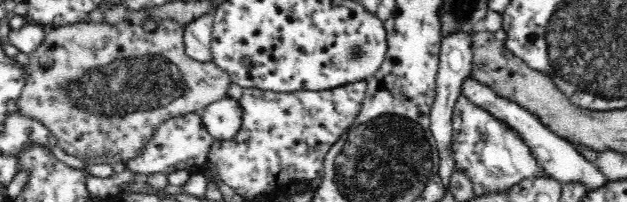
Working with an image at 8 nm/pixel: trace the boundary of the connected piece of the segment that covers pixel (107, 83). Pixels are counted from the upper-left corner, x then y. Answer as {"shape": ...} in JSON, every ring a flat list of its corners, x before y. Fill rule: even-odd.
{"shape":[[162,19,155,30,148,32,144,31,141,25,134,25,126,21,119,21,113,25,105,22,90,23,82,21,73,25,52,28,50,32,45,33,44,42,31,53,28,64,23,66,26,84,24,84,22,94,20,94,20,98,16,102,20,115,40,121,54,134,57,145,66,154,80,158,86,165,100,163,120,164,120,162,124,163,128,159,137,157,137,154,141,153,144,148,146,141,153,137,154,131,161,125,161,122,168,120,168,118,190,114,190,112,200,112,209,104,222,100,228,94,228,86,231,84,228,73,213,62,192,60,185,53,183,30,184,27,180,27,180,23,174,19]]}

